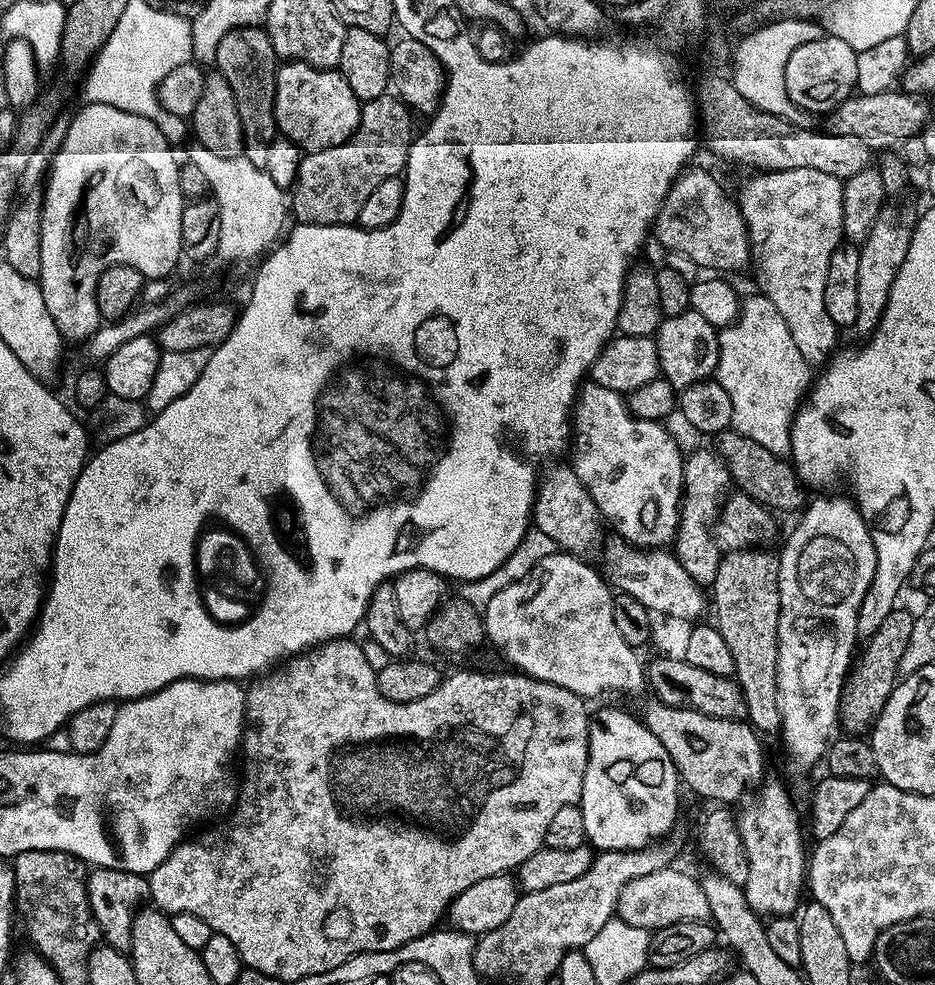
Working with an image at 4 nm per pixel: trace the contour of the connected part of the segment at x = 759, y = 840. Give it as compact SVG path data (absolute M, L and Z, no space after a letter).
M770 780L761 783L751 793L750 799L743 805L745 808L736 816L736 825L742 834L742 844L746 846L746 858L750 866L750 874L746 874L746 882L742 885L746 902L750 902L750 906L764 918L793 915L802 904L800 891L803 893L806 888L806 848L804 852L800 816L792 805L791 794L778 781Z

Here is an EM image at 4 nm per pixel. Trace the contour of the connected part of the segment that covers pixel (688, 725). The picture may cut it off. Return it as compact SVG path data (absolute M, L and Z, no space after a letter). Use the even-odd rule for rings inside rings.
M653 699L651 703L644 708L642 722L651 730L654 738L658 738L662 746L666 746L666 754L670 754L676 767L676 775L680 777L687 791L689 788L690 791L697 792L704 800L716 800L712 802L717 805L732 806L735 805L735 800L743 801L750 790L755 789L765 779L764 748L760 745L761 737L751 724L744 720L710 718L710 714L702 714L698 710L666 706L658 699Z

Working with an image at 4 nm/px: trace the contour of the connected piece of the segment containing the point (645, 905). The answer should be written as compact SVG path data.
M676 866L654 870L654 874L642 874L634 882L626 882L622 894L616 900L618 916L631 926L649 930L669 928L674 922L707 921L711 917L706 894L702 894L699 879L688 872L679 872Z

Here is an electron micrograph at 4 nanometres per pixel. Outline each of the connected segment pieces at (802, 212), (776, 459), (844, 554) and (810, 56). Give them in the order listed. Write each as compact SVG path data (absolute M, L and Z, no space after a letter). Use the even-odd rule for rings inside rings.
M822 170L761 171L738 195L740 212L752 243L759 291L786 318L802 358L809 366L827 365L837 351L838 329L826 314L826 270L830 254L842 243L844 185Z
M735 430L719 433L714 441L716 441L714 451L722 458L722 462L732 475L732 484L739 491L745 492L750 498L754 498L759 504L763 504L765 508L775 510L777 513L779 513L778 511L794 511L793 513L795 513L805 507L805 489L800 483L800 477L797 476L795 468L785 457L770 454L770 450L758 446L758 442L738 434Z
M820 494L817 500L809 499L806 507L799 513L800 521L796 529L788 536L784 549L778 552L780 565L778 566L778 598L780 599L780 617L778 618L778 710L780 711L779 739L784 739L784 748L792 759L796 768L812 768L816 763L825 759L830 741L837 735L840 723L840 697L844 695L844 686L853 667L852 651L856 648L858 637L856 627L858 626L858 610L862 606L862 598L870 590L870 582L874 578L876 569L876 551L872 541L872 531L864 520L859 508L851 499L844 496L828 496L832 494Z
M821 34L805 39L796 49L787 53L782 65L782 79L786 86L789 105L804 112L833 112L837 106L856 92L858 78L858 58L856 51L842 38Z

